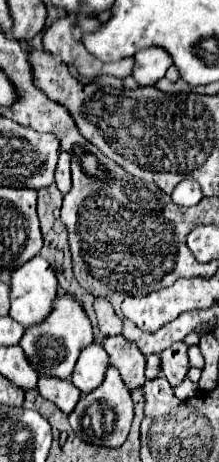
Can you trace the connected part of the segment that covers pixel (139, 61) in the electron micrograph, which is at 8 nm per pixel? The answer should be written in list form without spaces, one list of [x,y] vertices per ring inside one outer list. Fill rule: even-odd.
[[[157,45],[145,47],[139,53],[135,53],[135,69],[133,77],[139,85],[153,85],[157,79],[165,75],[165,71],[173,65],[171,55]]]

